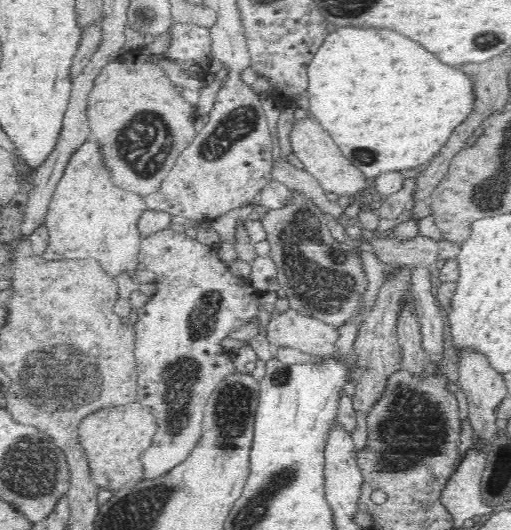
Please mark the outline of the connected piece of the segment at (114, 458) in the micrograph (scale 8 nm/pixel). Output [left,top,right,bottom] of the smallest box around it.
[77,401,155,488]

